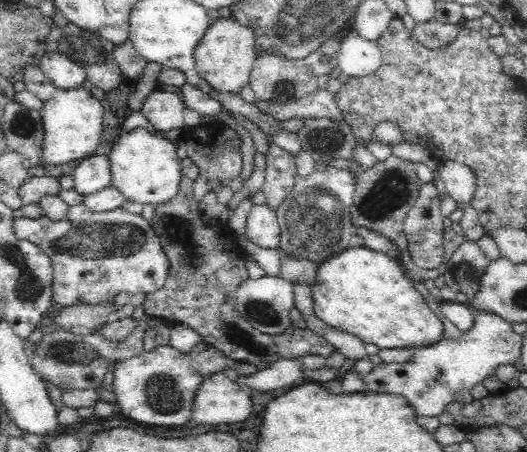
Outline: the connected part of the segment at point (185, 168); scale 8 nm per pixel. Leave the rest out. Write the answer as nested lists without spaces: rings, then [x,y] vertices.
[[[188,156],[181,160],[181,171],[176,195],[169,202],[156,205],[152,220],[151,225],[161,240],[170,265],[163,288],[145,295],[141,304],[144,316],[157,317],[169,324],[187,325],[201,335],[203,342],[212,345],[225,356],[254,364],[258,370],[269,367],[281,358],[300,358],[306,354],[329,357],[334,346],[307,328],[291,324],[281,334],[263,334],[237,313],[236,290],[241,283],[250,279],[243,260],[244,253],[232,226],[223,226],[225,230],[211,230],[201,222],[200,204],[192,193],[199,170]]]

